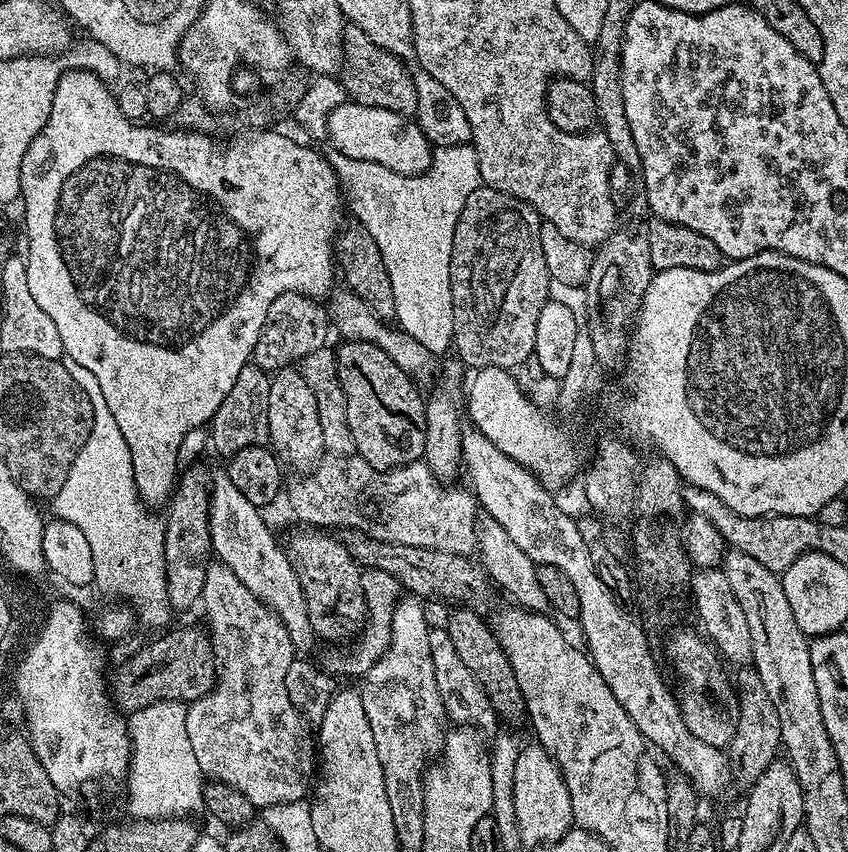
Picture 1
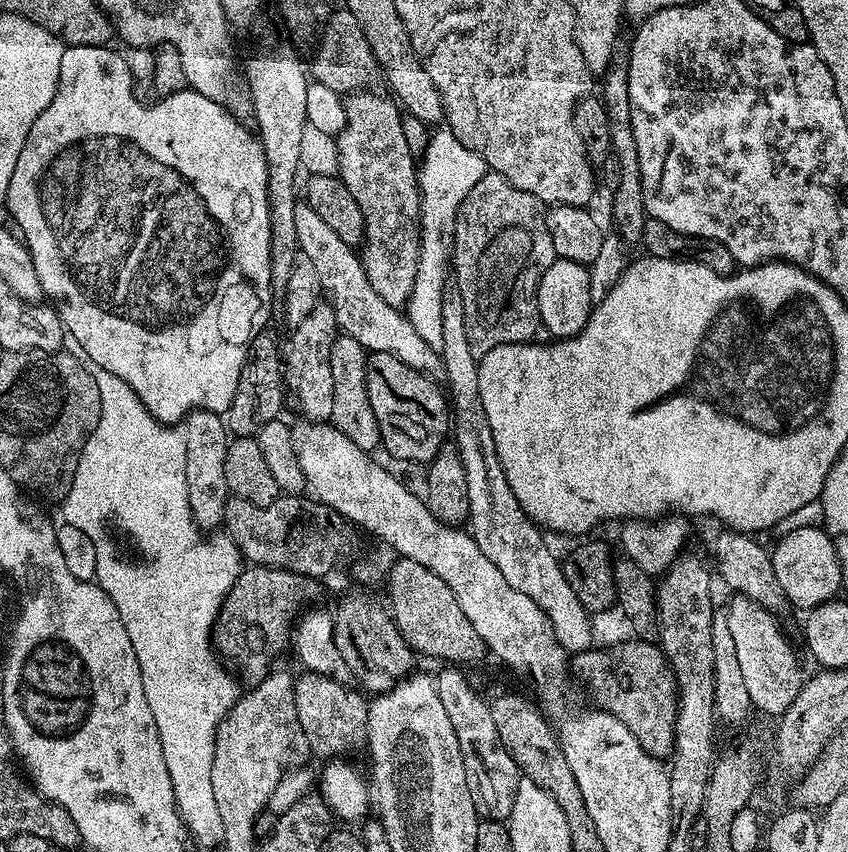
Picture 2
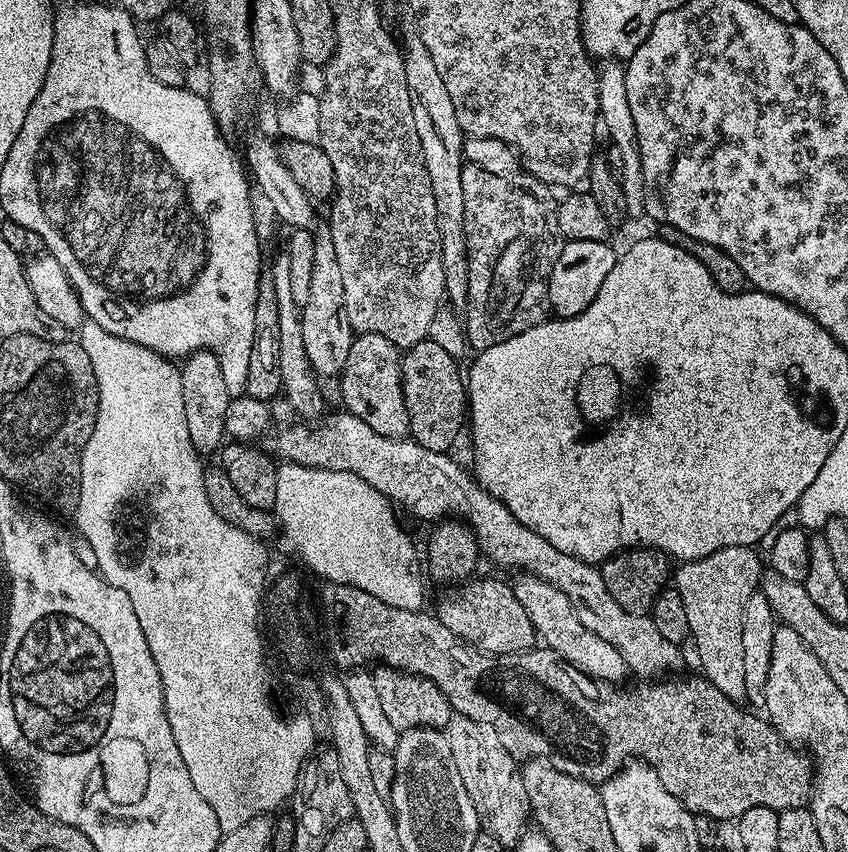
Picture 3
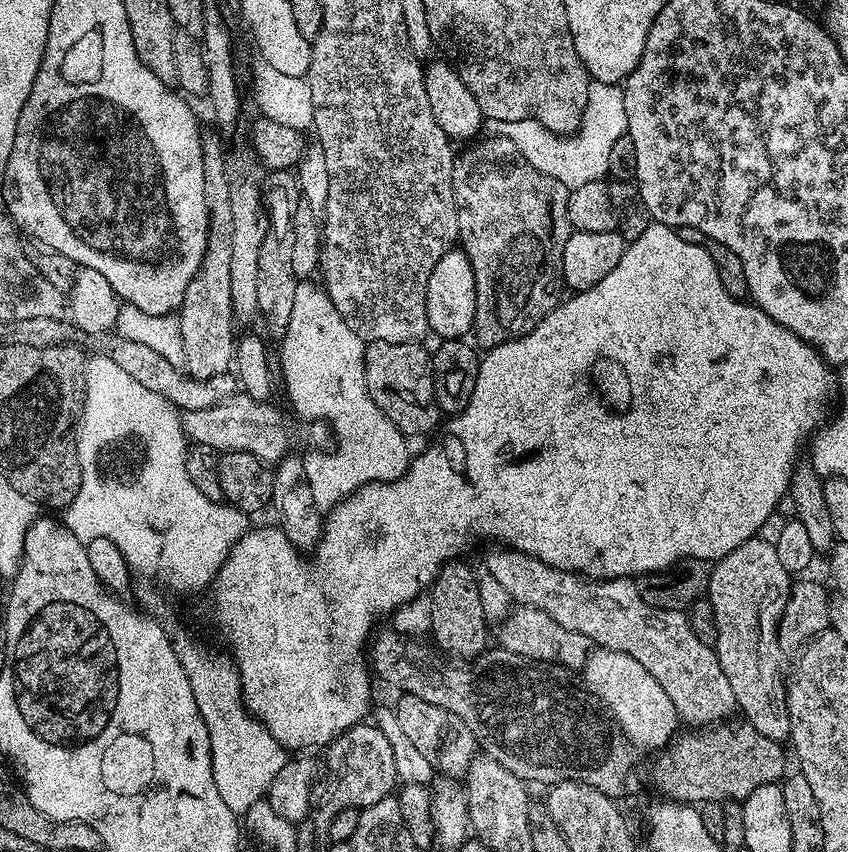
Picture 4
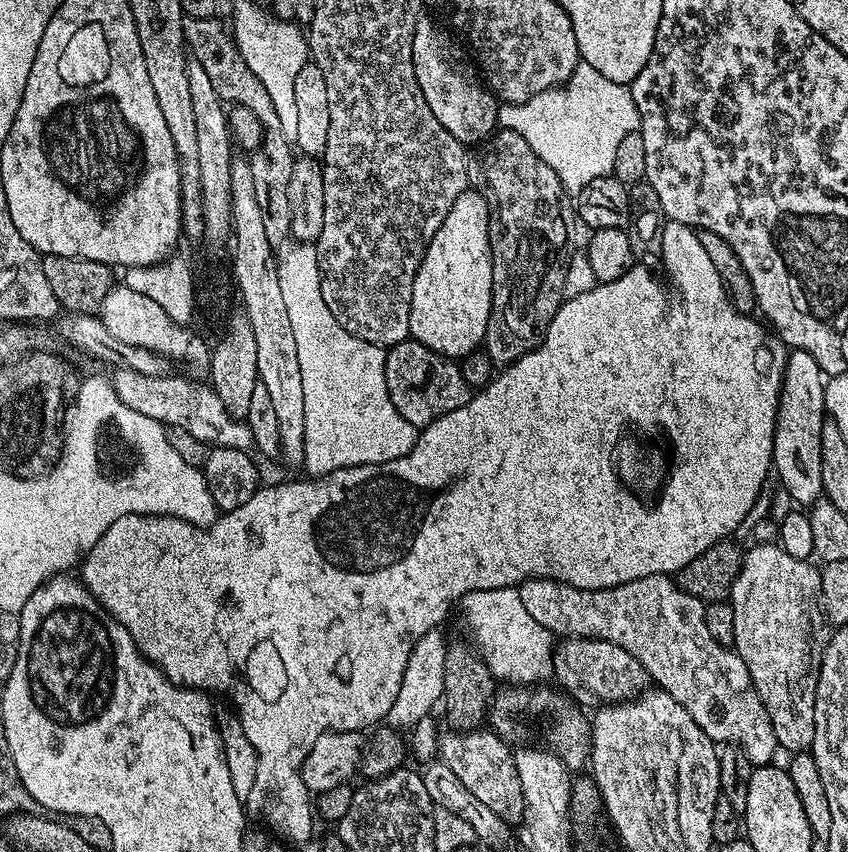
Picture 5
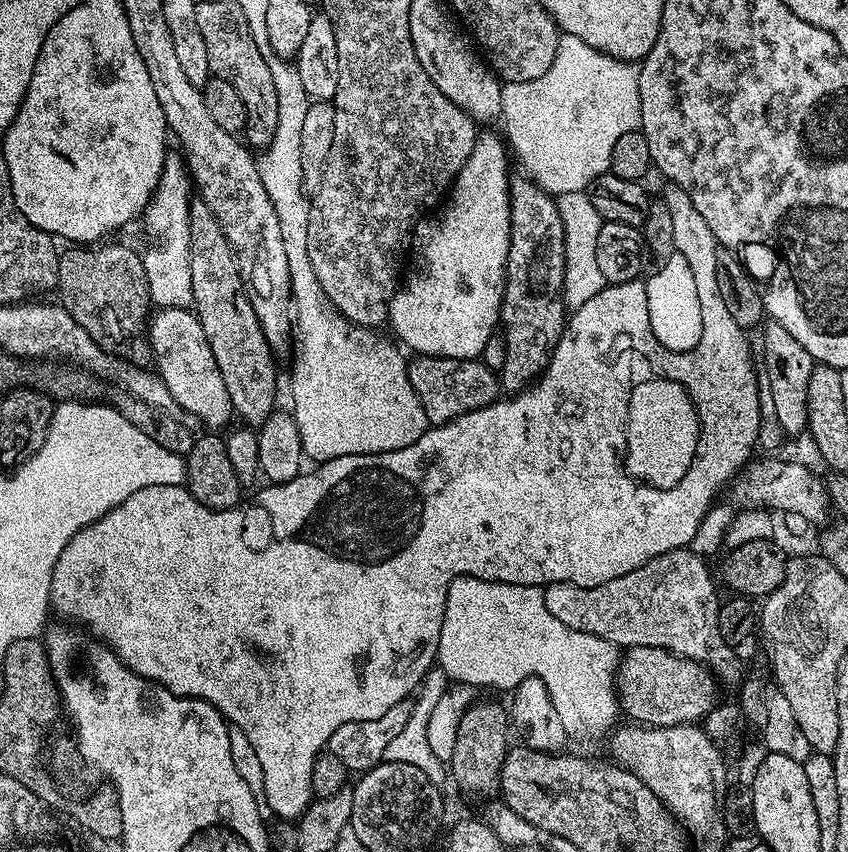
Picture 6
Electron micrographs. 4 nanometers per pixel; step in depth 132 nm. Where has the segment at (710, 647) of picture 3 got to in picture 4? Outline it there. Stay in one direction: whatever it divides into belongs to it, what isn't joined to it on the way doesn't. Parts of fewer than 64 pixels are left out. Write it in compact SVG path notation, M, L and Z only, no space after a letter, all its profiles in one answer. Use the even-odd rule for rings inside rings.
M753 538L742 542L738 550L730 550L730 554L715 561L706 598L714 610L718 626L718 638L714 645L716 657L726 674L726 682L730 682L730 690L734 690L736 708L744 711L743 719L752 724L754 730L758 730L758 734L766 734L766 738L784 742L791 737L792 731L788 712L786 672L784 676L783 670L780 669L782 653L779 648L778 630L794 580L786 566L782 566L775 543L771 539L760 539Z

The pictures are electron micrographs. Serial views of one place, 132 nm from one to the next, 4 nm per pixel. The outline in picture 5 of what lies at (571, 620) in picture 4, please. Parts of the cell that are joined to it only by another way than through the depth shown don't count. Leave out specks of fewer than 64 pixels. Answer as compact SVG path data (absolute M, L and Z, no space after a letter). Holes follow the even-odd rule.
M654 574L646 578L638 578L634 582L626 582L625 584L619 584L613 588L603 588L602 590L582 590L569 584L560 584L557 580L525 580L523 584L519 585L518 591L522 598L522 606L526 606L526 611L534 617L534 622L538 622L538 626L550 630L557 637L602 639L606 642L612 642L617 646L622 646L627 654L632 654L645 667L645 670L648 672L649 681L659 691L670 694L670 698L677 700L686 710L686 714L690 714L690 718L694 718L694 722L698 722L698 726L717 745L739 745L753 766L771 764L777 759L775 756L776 752L778 753L778 745L774 736L774 726L770 722L770 714L766 714L766 706L762 702L762 698L757 694L756 687L752 685L750 670L746 670L746 662L742 662L740 655L732 648L722 647L714 638L714 634L710 634L710 630L706 630L705 601L699 600L694 594L690 594L686 590L682 590L676 585L675 579L671 575L663 576L662 574Z

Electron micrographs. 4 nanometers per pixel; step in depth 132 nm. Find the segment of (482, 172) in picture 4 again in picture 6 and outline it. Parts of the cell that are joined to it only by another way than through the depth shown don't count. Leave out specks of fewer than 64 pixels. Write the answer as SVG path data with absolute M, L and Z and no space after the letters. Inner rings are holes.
M524 174L513 175L508 186L512 217L510 218L510 250L506 262L504 297L500 307L499 331L506 346L506 362L498 369L500 387L505 393L523 392L545 368L552 351L564 334L566 305L564 302L564 275L566 274L566 234L562 230L562 214L558 214L555 199L544 192Z

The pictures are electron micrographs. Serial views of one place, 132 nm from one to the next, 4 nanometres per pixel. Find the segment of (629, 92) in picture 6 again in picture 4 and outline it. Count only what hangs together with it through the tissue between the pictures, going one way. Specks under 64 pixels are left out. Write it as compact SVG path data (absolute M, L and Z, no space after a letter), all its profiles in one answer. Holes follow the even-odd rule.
M591 81L588 86L586 110L583 111L580 125L575 133L566 137L530 119L518 122L488 119L484 121L482 130L485 135L504 137L513 142L519 153L536 170L562 182L571 190L607 177L614 143L623 139L628 131L623 89L619 85Z

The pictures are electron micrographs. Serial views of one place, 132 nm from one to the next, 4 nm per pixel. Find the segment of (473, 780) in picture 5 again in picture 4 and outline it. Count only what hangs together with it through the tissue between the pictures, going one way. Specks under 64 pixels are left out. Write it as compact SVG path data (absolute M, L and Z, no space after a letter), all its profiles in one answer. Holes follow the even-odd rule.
M404 694L399 698L394 711L406 738L410 738L411 744L426 757L433 769L440 771L441 768L444 771L441 773L448 778L463 777L478 755L478 745L470 726L466 726L462 718L450 714L450 710L442 710L442 706L434 706L417 696Z

